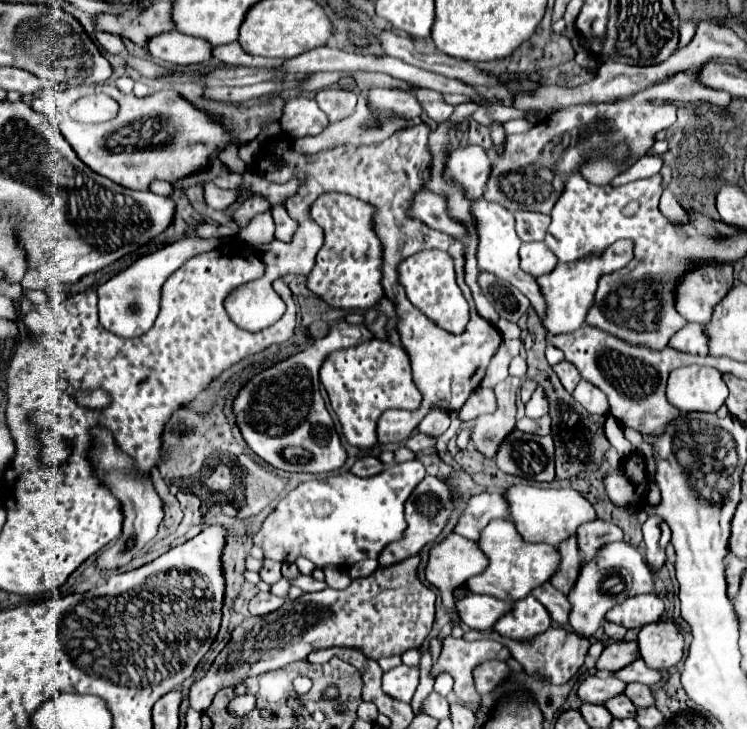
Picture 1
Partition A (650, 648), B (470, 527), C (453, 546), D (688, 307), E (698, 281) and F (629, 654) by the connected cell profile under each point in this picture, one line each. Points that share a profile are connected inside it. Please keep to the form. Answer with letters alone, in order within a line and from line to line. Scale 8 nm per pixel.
A
B
C
D E
F

